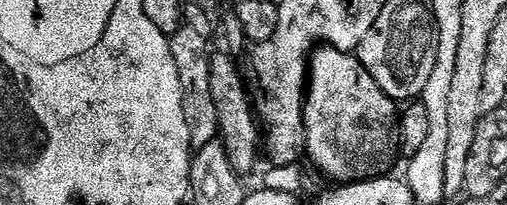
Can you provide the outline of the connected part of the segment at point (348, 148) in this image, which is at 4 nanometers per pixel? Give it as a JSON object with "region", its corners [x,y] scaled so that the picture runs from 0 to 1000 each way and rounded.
{"region":[[[661,220],[631,224],[609,298],[609,429],[600,498],[607,771],[671,898],[694,898],[765,849],[785,722],[785,507],[759,463],[706,273]]]}

